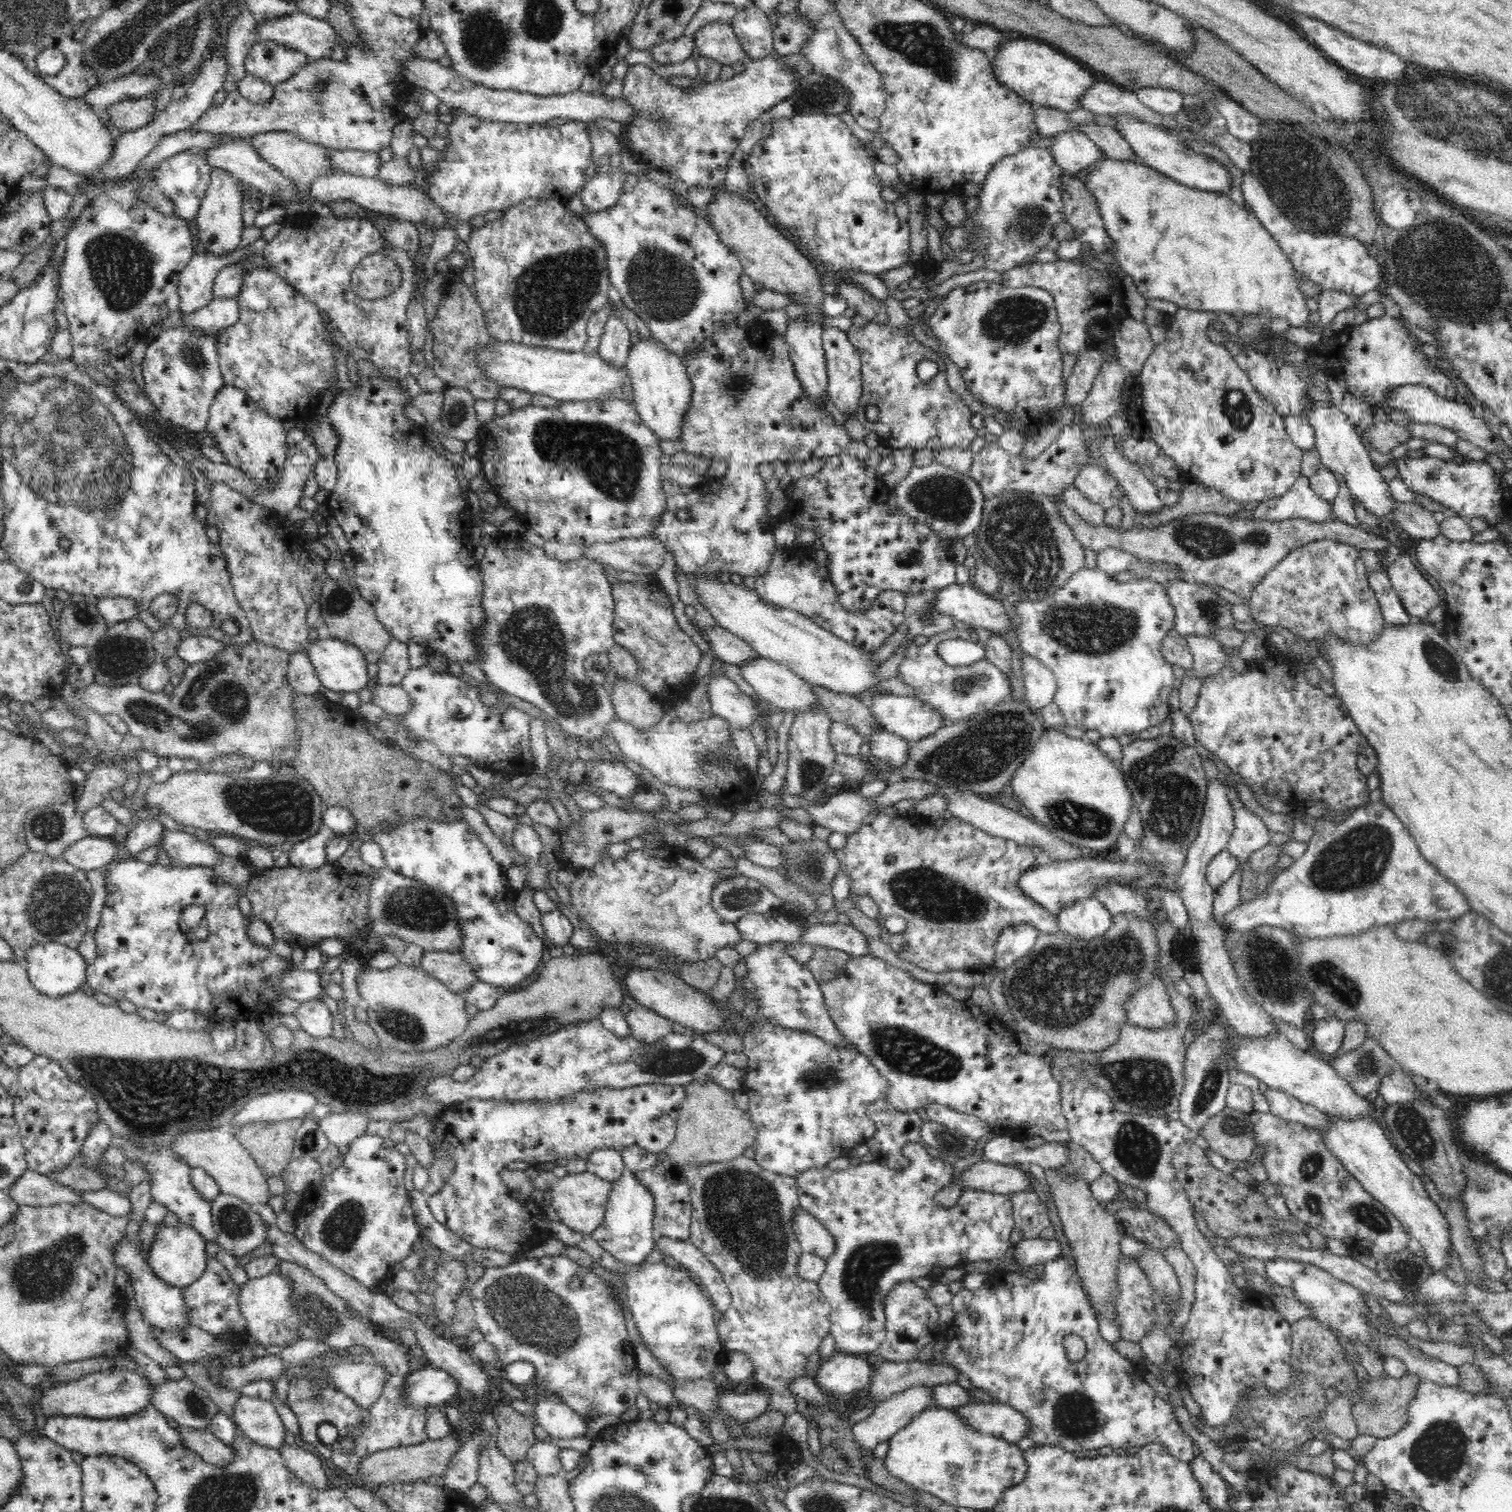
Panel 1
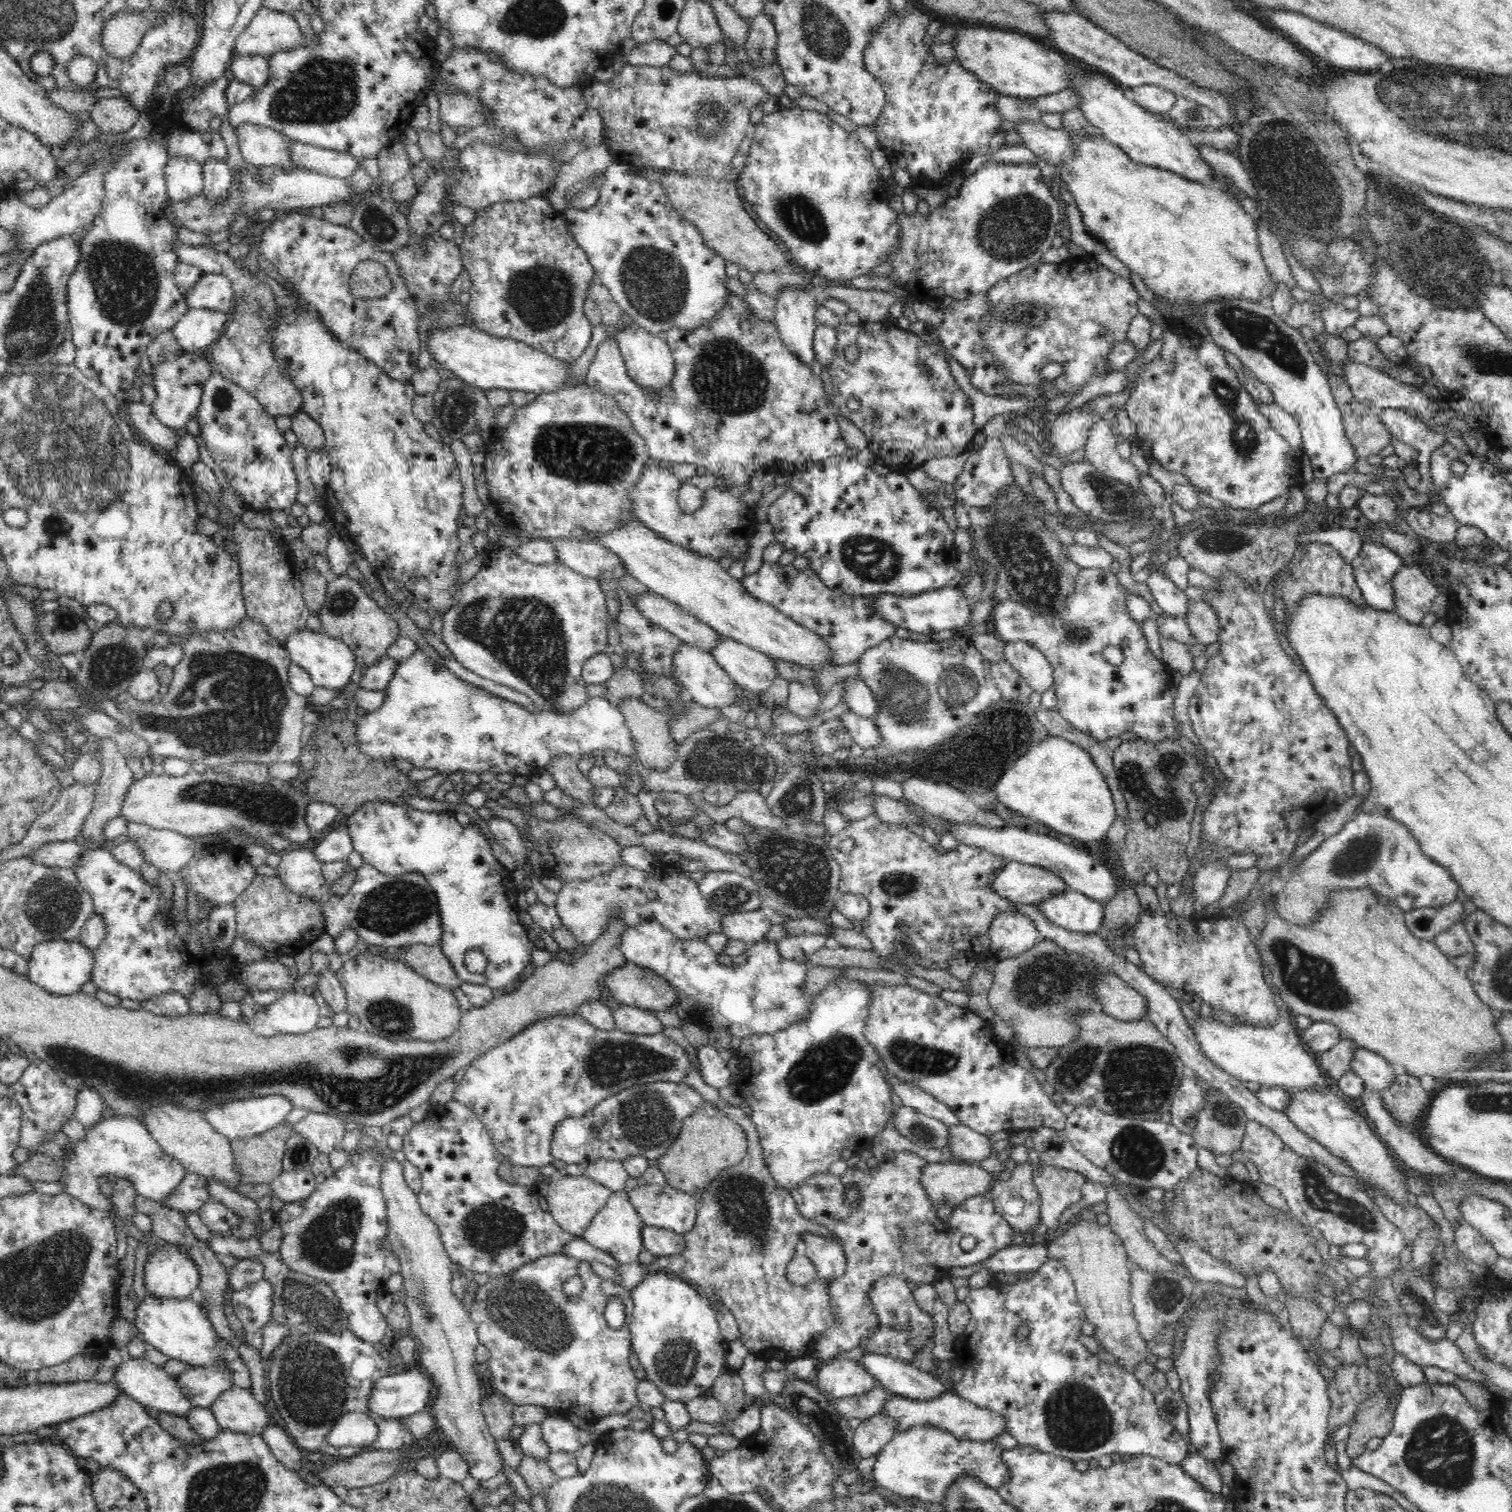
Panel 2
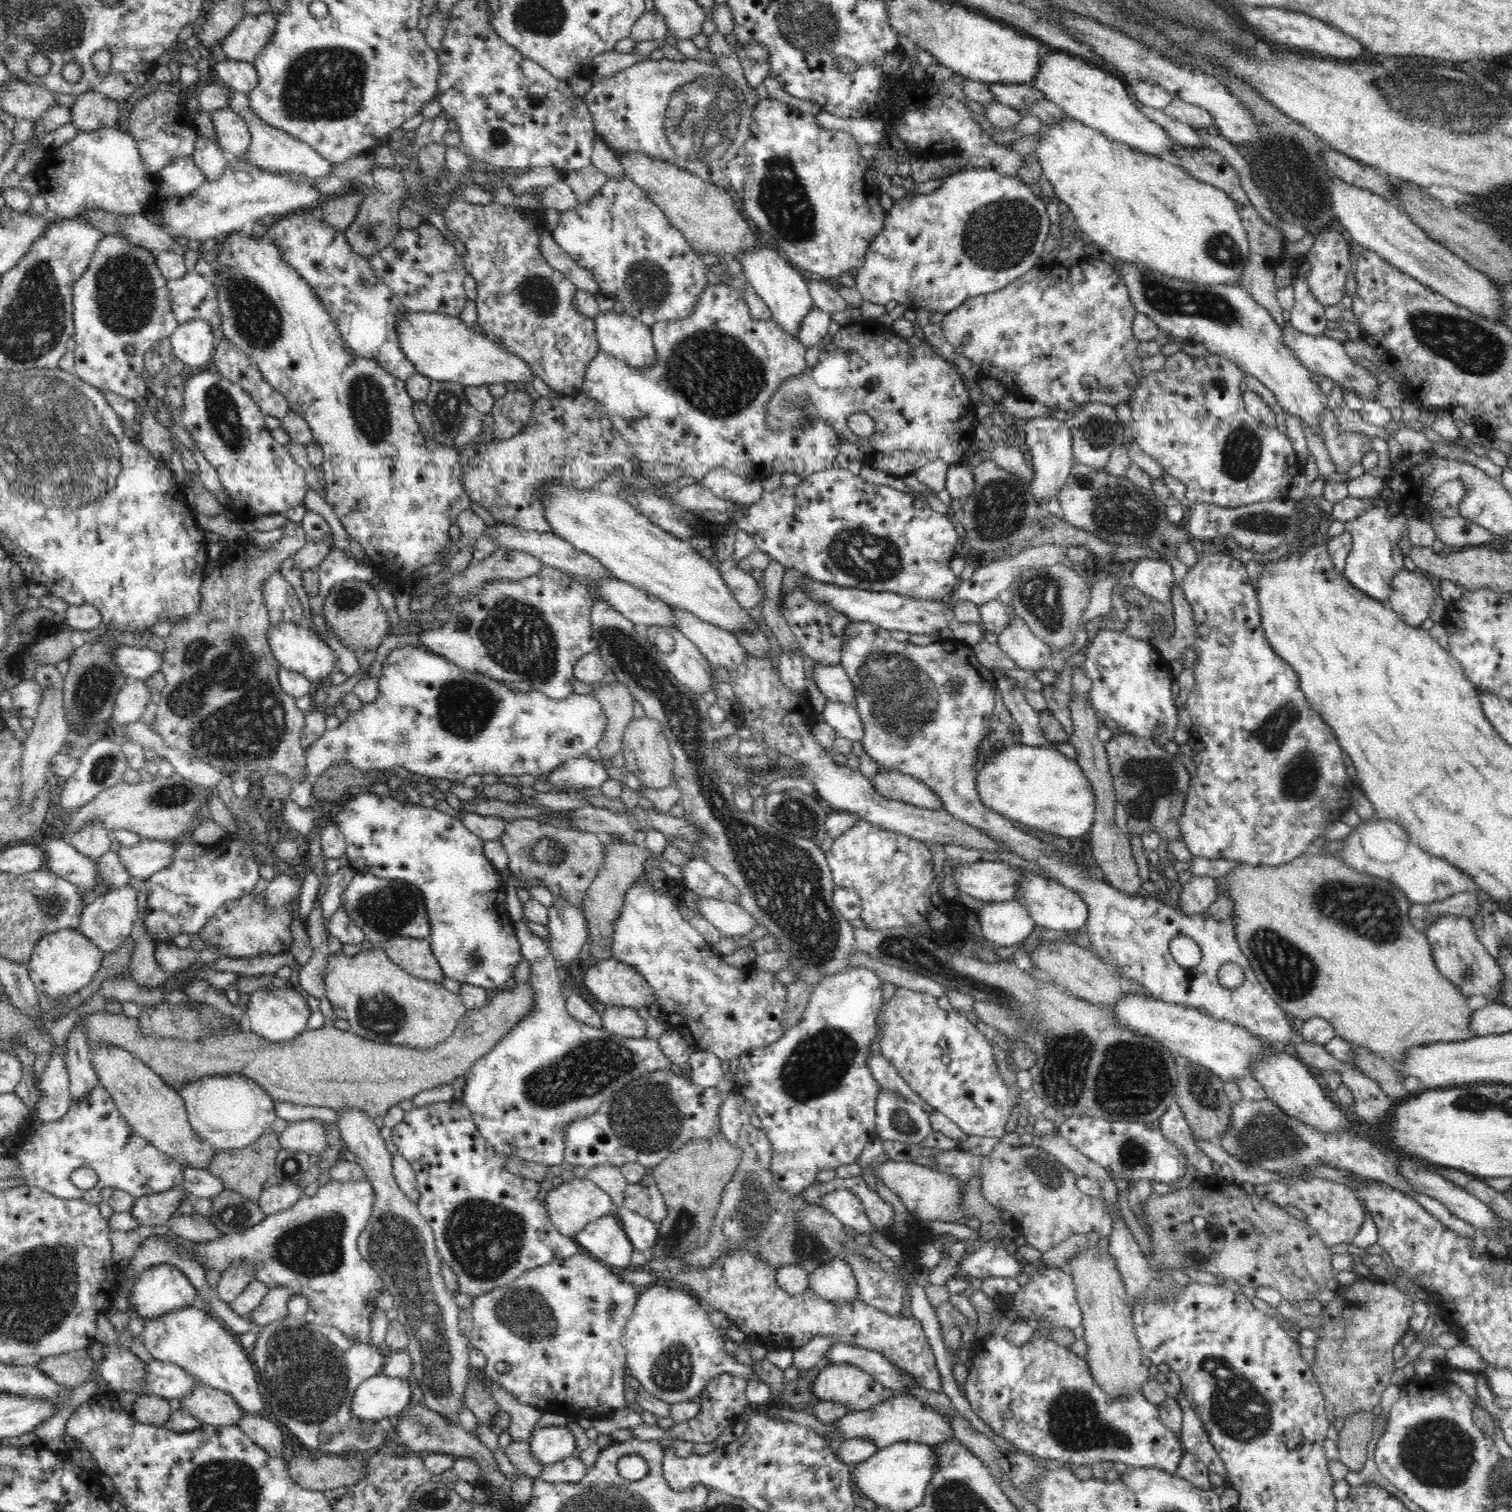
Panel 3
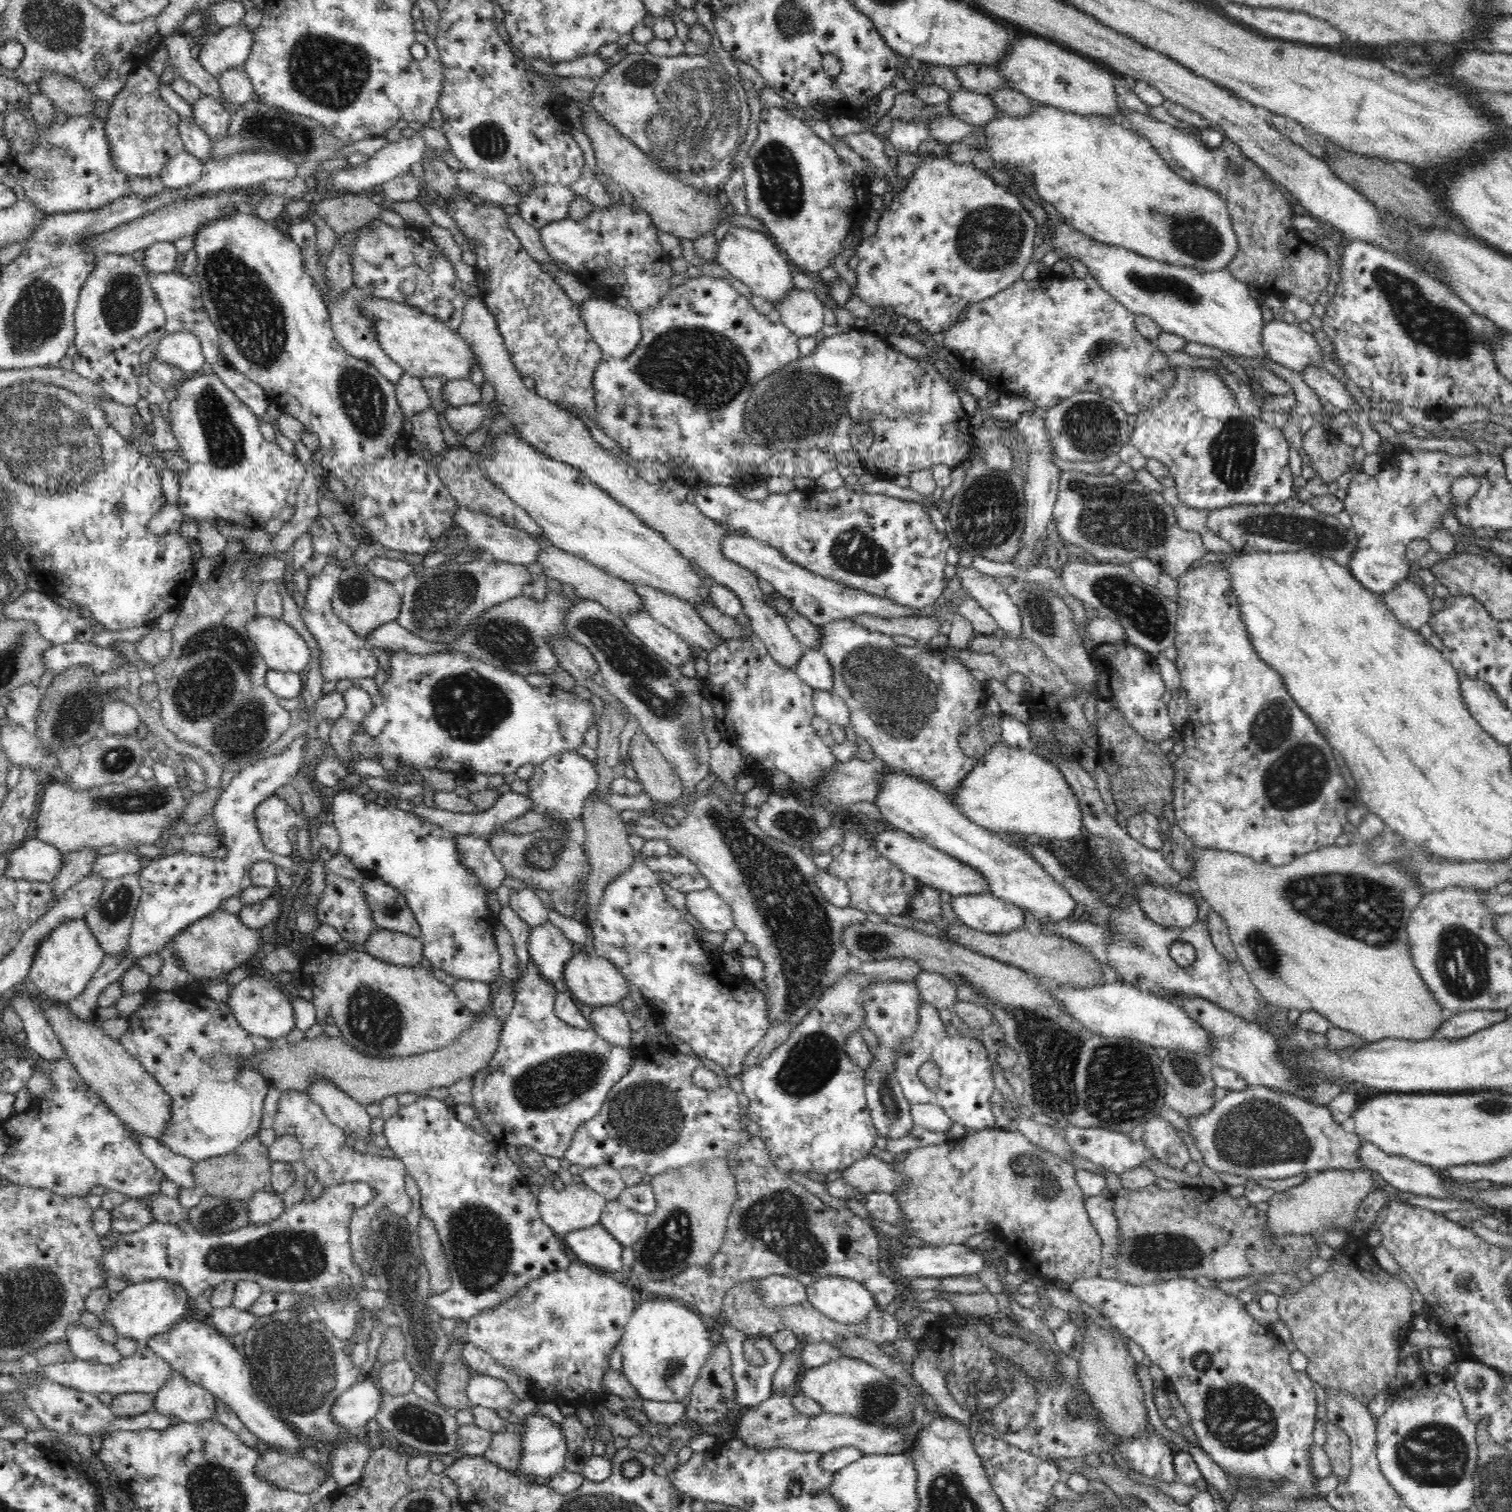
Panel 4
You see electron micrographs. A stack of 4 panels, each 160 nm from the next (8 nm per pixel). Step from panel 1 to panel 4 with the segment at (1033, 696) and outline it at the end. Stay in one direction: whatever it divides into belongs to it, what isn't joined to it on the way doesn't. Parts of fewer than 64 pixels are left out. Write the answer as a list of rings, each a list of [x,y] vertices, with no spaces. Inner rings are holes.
[[[956,565],[954,577],[960,578],[961,588],[967,592],[967,596],[990,613],[997,626],[1007,633],[1008,639],[1024,638],[1022,616],[1014,598],[1006,593],[1006,585],[972,566]]]

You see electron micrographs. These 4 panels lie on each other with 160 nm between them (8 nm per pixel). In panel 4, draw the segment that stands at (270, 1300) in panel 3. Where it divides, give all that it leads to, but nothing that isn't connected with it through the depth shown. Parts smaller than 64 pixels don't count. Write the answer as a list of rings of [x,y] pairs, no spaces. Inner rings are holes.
[[[232,1306],[213,1309],[206,1318],[213,1327],[224,1336],[230,1339],[236,1334],[243,1335],[250,1327],[258,1322],[256,1316],[251,1312],[238,1310]]]

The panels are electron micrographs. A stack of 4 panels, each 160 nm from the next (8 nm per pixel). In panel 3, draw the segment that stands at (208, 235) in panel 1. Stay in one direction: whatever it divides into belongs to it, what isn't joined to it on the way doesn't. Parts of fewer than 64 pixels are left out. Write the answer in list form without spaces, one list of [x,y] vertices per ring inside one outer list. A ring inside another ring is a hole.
[[[197,133],[194,153],[195,163],[202,169],[207,181],[218,180],[225,171],[227,160],[219,145],[210,138]]]

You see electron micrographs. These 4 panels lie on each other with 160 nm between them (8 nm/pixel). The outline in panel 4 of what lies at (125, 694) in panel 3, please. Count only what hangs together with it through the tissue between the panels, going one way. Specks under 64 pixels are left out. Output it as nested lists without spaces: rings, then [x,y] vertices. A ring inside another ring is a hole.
[[[114,700],[102,707],[101,723],[107,735],[128,735],[132,730],[142,730],[143,722],[137,710],[124,700]]]

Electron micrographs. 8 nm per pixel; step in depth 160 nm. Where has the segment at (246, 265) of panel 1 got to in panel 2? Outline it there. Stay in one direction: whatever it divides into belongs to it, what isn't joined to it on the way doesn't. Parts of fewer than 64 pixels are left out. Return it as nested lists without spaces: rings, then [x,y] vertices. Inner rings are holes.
[[[202,273],[194,288],[185,294],[185,303],[189,309],[228,312],[233,294],[234,288],[223,274]]]

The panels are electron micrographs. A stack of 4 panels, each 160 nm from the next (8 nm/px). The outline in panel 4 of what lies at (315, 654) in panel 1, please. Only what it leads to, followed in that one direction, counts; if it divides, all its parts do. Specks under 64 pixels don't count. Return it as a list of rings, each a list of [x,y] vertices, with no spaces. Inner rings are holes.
[[[258,616],[246,624],[246,631],[268,668],[297,673],[308,668],[310,649],[305,639],[282,619]]]

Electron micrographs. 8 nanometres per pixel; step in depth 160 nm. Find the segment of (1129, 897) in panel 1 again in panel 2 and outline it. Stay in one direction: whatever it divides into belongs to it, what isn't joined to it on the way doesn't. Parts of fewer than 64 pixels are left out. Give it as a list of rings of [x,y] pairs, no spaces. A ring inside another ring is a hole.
[[[954,823],[945,833],[953,834],[956,840],[968,846],[983,848],[998,858],[1007,858],[1010,861],[1021,862],[1046,868],[1055,872],[1072,890],[1085,894],[1088,898],[1108,902],[1113,899],[1119,887],[1119,880],[1104,864],[1094,860],[1090,854],[1076,850],[1070,844],[1064,844],[1060,840],[1032,834],[1018,827],[988,827],[986,825]]]

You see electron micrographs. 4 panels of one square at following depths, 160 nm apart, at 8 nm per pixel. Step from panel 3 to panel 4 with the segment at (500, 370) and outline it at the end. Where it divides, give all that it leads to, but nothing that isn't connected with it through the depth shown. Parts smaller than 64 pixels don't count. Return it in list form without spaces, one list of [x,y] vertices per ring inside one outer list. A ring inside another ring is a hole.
[[[366,297],[361,303],[357,304],[359,313],[370,320],[375,321],[373,324],[380,348],[396,364],[399,364],[406,373],[416,377],[442,378],[446,377],[448,381],[466,379],[469,376],[470,368],[478,364],[477,358],[471,349],[471,346],[457,333],[452,332],[441,321],[434,316],[422,312],[418,308],[411,307],[383,297]]]

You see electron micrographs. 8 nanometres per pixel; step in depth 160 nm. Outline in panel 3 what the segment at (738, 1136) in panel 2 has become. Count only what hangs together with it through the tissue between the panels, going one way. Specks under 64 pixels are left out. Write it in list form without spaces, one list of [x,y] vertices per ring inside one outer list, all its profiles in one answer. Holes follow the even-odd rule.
[[[718,1132],[708,1140],[690,1140],[684,1148],[666,1156],[652,1168],[651,1173],[666,1203],[667,1215],[657,1224],[656,1246],[643,1252],[647,1262],[682,1258],[703,1248],[708,1242],[723,1190],[733,1179],[742,1153],[723,1137],[722,1132]]]

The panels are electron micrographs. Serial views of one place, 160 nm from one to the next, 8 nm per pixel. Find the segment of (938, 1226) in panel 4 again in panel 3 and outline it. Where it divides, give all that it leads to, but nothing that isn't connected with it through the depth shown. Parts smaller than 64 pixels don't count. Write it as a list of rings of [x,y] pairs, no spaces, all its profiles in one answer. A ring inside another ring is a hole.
[[[1000,1141],[987,1155],[974,1155],[970,1152],[962,1151],[959,1147],[951,1150],[943,1150],[933,1158],[926,1160],[926,1165],[938,1172],[945,1172],[961,1182],[961,1192],[965,1192],[968,1186],[968,1180],[974,1175],[981,1178],[981,1192],[992,1206],[998,1210],[1007,1210],[1011,1214],[1013,1224],[1021,1230],[1025,1243],[1034,1247],[1034,1249],[1044,1253],[1050,1252],[1070,1236],[1074,1234],[1088,1234],[1096,1232],[1100,1238],[1108,1237],[1111,1233],[1112,1219],[1107,1213],[1108,1207],[1102,1197],[1090,1196],[1084,1194],[1077,1185],[1077,1175],[1067,1166],[1064,1166],[1055,1156],[1044,1151],[1036,1144],[1026,1146],[1019,1143],[1012,1146],[1006,1142]]]

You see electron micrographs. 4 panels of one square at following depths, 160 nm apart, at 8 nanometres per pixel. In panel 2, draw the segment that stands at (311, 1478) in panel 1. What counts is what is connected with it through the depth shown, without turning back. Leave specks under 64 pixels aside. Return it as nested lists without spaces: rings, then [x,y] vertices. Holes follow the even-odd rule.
[[[270,1422],[264,1427],[260,1435],[266,1441],[266,1445],[270,1447],[272,1455],[279,1462],[282,1462],[282,1465],[295,1473],[303,1467],[304,1456],[300,1453],[297,1444],[290,1440],[285,1429],[278,1427],[274,1422]]]

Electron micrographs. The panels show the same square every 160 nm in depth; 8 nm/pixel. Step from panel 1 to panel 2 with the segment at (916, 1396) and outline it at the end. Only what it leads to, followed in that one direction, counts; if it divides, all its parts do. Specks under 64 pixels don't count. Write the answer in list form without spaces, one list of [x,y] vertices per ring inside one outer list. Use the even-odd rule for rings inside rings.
[[[887,1414],[864,1419],[854,1430],[854,1449],[862,1459],[878,1455],[896,1433],[897,1422]]]

